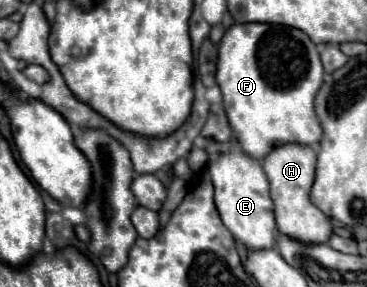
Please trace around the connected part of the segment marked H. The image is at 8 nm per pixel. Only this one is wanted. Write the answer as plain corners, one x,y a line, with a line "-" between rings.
303,143
275,145
271,153
263,159
263,169
271,185
271,199
275,203
277,229
279,233
289,235
293,239
301,239
305,243
325,243
333,233
329,217
309,201
309,189
315,179
315,161
315,149

